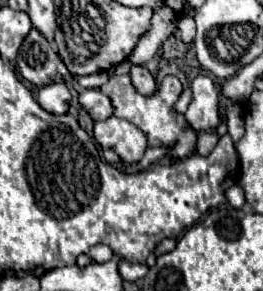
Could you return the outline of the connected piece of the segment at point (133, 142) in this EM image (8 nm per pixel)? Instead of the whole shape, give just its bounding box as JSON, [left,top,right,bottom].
[95,116,147,162]

